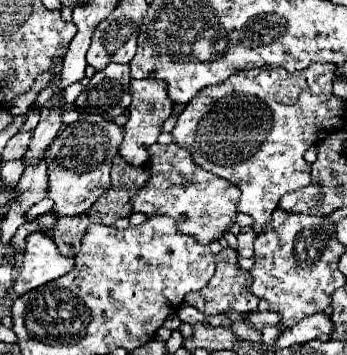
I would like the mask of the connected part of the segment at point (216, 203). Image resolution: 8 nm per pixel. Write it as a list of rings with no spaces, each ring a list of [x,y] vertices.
[[[153,144],[149,146],[149,152],[151,178],[141,190],[135,192],[135,198],[131,198],[133,212],[141,212],[147,218],[169,216],[175,220],[181,234],[195,238],[199,244],[209,244],[227,232],[227,228],[235,222],[239,190],[231,182],[195,166],[187,150],[179,148],[177,144]]]

